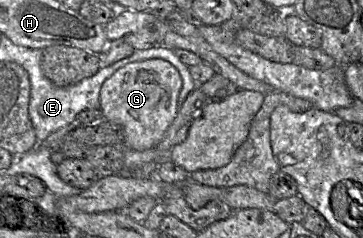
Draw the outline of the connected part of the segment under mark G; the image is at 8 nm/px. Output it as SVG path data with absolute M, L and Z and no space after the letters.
M163 59L128 63L114 72L101 86L100 111L104 119L120 128L126 149L144 151L155 147L178 112L182 78L178 70Z

